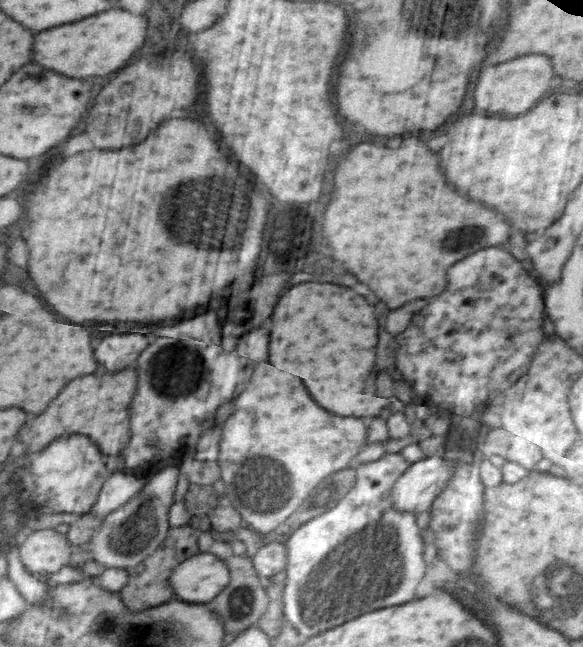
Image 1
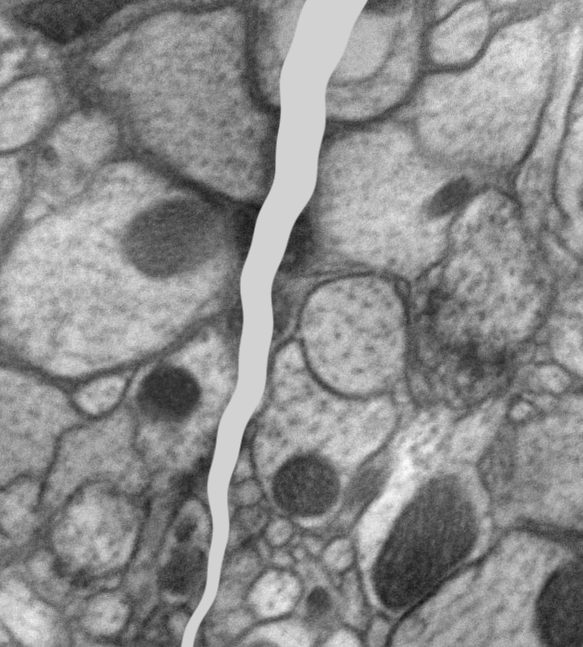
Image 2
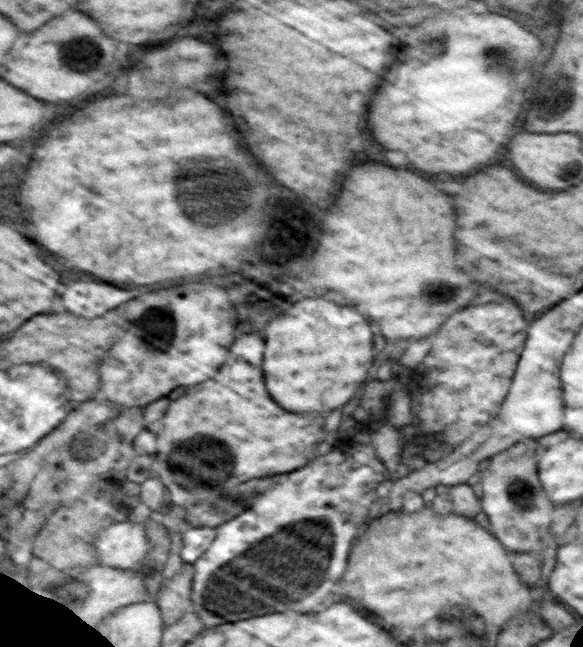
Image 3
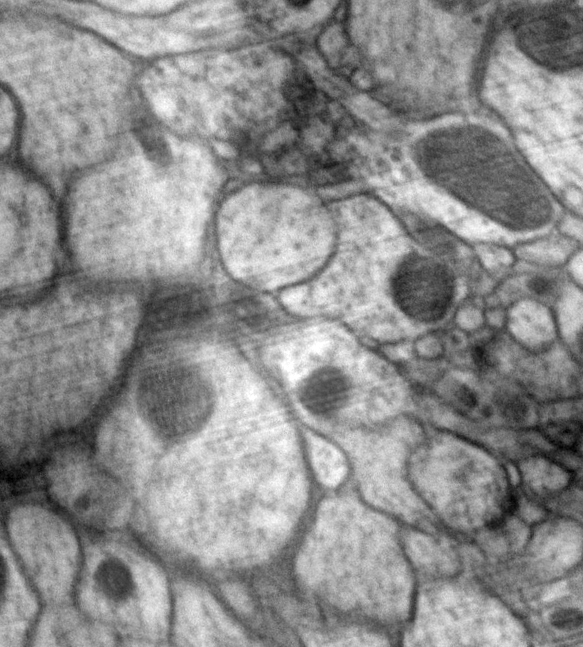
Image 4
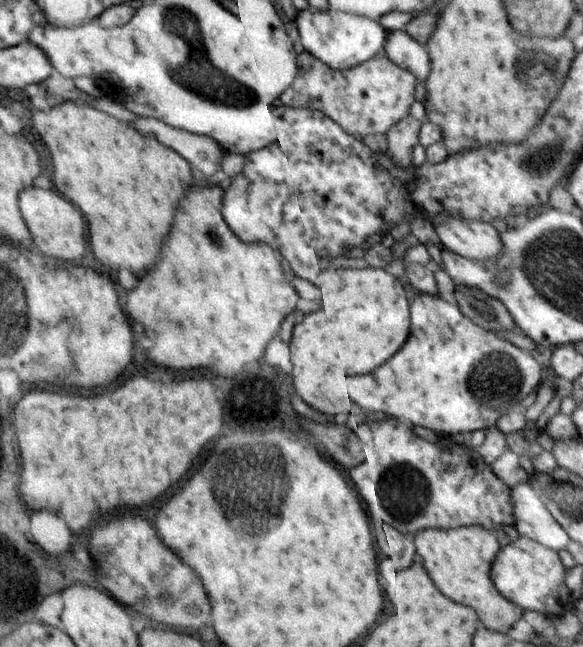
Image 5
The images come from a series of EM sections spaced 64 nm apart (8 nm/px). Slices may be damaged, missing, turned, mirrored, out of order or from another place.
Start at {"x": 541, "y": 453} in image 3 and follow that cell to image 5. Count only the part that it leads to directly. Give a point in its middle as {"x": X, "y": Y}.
{"x": 340, "y": 40}

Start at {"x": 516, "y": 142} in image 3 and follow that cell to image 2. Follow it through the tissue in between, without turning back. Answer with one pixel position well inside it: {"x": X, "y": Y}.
{"x": 459, "y": 40}

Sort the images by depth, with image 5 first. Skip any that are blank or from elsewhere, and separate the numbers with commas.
5, 1, 2, 4, 3

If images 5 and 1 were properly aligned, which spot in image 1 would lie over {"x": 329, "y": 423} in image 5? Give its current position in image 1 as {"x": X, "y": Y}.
{"x": 263, "y": 310}

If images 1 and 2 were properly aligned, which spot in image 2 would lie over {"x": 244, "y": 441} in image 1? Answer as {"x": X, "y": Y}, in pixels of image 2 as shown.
{"x": 275, "y": 453}

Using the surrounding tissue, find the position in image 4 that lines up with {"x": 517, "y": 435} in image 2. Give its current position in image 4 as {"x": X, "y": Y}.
{"x": 387, "y": 84}

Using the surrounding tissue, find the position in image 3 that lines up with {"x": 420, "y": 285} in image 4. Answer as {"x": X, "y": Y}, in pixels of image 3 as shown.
{"x": 204, "y": 464}

